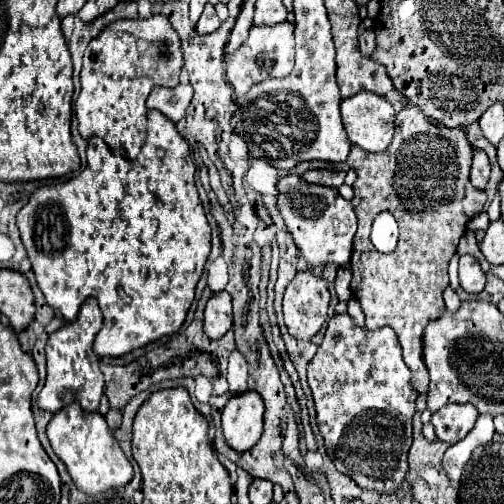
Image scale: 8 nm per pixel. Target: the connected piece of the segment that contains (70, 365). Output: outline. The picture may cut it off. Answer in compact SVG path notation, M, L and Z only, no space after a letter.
M88 298L78 318L70 324L64 324L60 330L56 330L46 344L46 358L48 358L48 374L46 384L38 394L38 408L56 414L64 406L78 402L86 412L98 410L100 398L104 394L104 378L98 366L98 356L92 350L94 336L102 328L102 312L98 308L98 302L94 298Z

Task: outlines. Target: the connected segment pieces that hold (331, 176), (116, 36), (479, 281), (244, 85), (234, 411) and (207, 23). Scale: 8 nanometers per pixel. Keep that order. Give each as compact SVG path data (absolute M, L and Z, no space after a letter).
M308 170L302 174L302 178L310 184L322 184L330 188L338 188L344 184L346 172L334 172L334 170Z
M156 14L152 18L116 20L104 28L86 48L82 64L82 92L76 100L78 132L84 140L100 136L114 154L135 160L146 138L146 98L154 86L178 86L182 70L182 44L166 16Z
M468 254L460 256L460 286L470 294L478 294L484 290L484 284L486 284L486 276L478 260Z
M282 22L276 26L252 26L242 46L228 56L228 82L234 86L234 94L244 96L254 84L266 78L288 76L294 68L294 24Z
M242 392L228 400L222 412L222 430L228 446L236 452L250 450L262 436L264 402L258 392Z
M206 4L202 16L200 16L198 24L196 24L196 30L204 36L204 34L216 32L218 28L220 28L220 20L218 20L218 16L216 16L216 10L214 10L212 4Z

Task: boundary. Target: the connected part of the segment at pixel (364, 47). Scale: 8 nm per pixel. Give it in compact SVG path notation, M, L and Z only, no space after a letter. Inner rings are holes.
M364 30L364 32L360 34L360 52L362 52L364 56L370 56L370 54L374 52L374 48L376 48L374 30Z

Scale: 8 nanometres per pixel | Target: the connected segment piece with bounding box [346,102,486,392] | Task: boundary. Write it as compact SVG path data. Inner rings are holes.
M410 102L404 106L402 112L396 114L396 134L386 152L374 154L358 146L352 146L346 162L358 174L352 198L358 216L358 232L354 238L354 252L350 260L354 298L362 304L368 330L382 326L390 326L392 330L396 330L404 352L404 362L412 370L412 384L418 392L426 392L428 372L422 360L422 334L426 324L430 320L436 320L442 314L442 310L446 310L442 290L448 286L448 262L456 254L458 240L466 232L468 220L476 212L480 212L486 202L486 192L474 188L468 180L472 164L472 146L462 128L446 128L440 122L430 120L422 114L418 106ZM380 212L390 212L400 226L398 246L390 254L378 252L370 242L372 222L374 216Z

